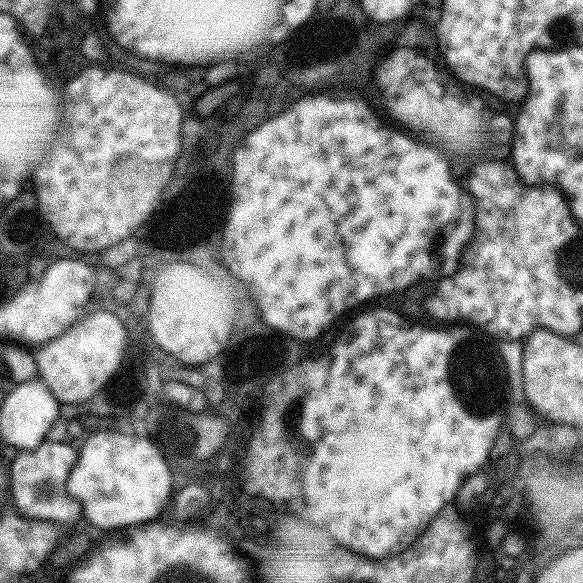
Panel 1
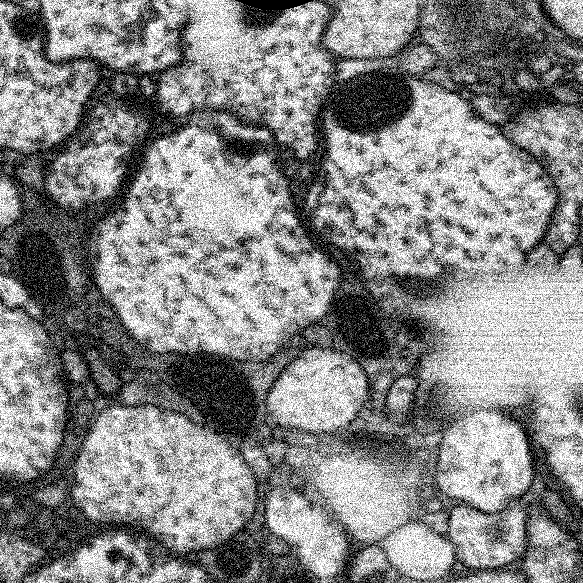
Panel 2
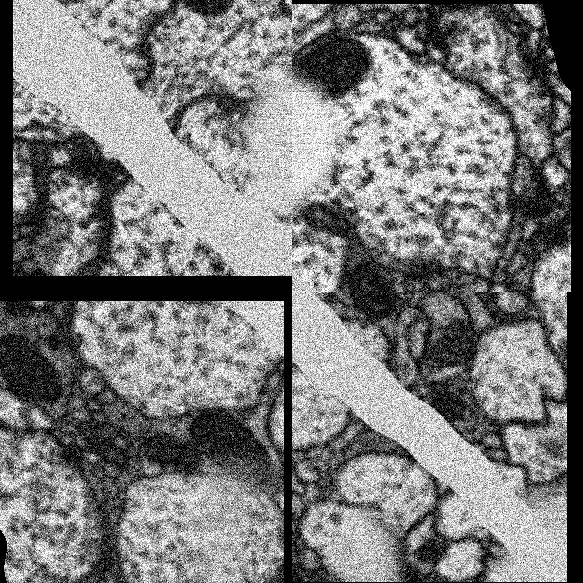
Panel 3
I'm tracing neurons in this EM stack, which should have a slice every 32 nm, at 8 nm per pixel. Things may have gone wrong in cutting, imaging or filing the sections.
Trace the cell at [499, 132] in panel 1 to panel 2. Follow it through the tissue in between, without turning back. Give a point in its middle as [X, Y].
[123, 84]

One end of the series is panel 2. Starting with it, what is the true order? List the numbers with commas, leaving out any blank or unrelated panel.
2, 1, 3

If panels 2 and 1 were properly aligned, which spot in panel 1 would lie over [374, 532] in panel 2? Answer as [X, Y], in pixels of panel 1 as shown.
[49, 368]

